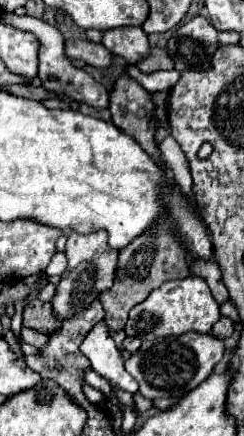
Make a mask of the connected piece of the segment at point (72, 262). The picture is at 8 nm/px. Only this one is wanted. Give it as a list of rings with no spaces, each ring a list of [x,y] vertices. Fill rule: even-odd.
[[[97,231],[93,235],[77,235],[71,233],[67,239],[67,269],[61,275],[61,283],[57,285],[57,293],[51,301],[55,317],[59,321],[65,321],[73,315],[79,315],[81,311],[85,311],[93,299],[97,299],[103,291],[113,287],[113,279],[115,279],[115,265],[117,265],[117,251],[113,251],[107,243],[107,235],[105,231]]]

